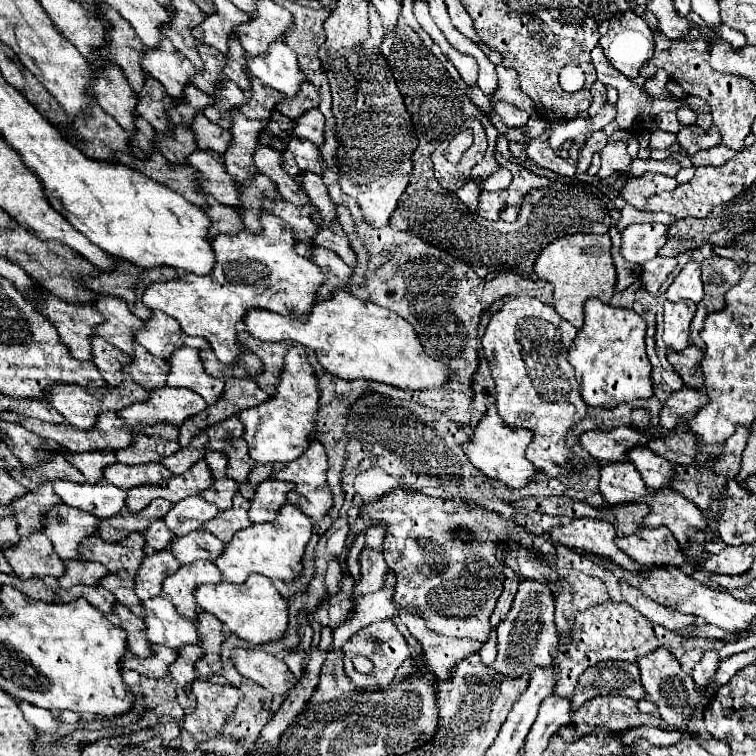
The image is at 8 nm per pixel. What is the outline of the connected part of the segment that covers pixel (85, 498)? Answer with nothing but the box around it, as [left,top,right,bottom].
[53,479,125,517]

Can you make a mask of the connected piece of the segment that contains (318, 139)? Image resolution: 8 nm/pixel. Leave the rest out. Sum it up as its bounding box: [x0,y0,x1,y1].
[293,109,323,145]

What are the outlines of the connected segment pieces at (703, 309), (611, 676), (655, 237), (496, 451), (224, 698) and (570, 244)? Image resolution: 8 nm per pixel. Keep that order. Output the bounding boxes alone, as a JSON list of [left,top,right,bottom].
[[691,257,741,349],[573,661,643,709],[621,223,667,265],[461,405,535,487],[177,679,243,753],[535,233,617,329]]

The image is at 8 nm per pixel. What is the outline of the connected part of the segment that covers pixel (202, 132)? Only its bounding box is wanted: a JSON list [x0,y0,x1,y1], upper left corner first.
[191,113,231,153]

